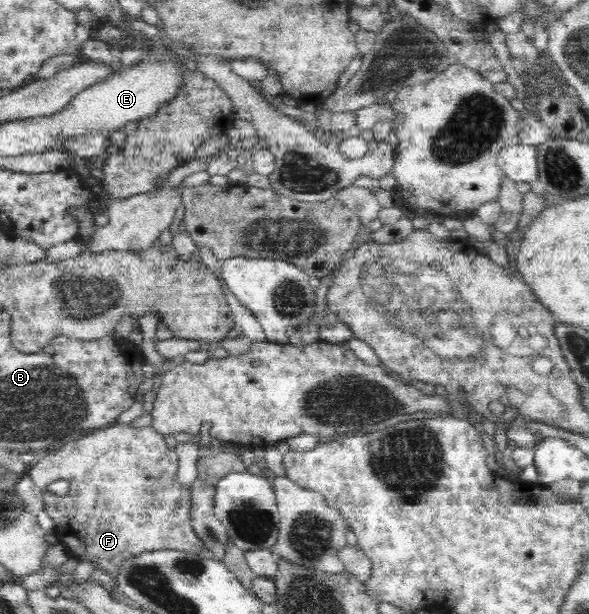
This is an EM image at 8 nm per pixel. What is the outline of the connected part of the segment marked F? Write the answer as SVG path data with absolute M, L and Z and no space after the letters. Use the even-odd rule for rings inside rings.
M115 422L69 441L52 453L48 451L46 457L27 468L26 474L44 492L45 510L55 523L53 532L58 543L62 543L80 561L96 561L98 569L116 576L125 560L140 556L140 553L172 549L210 557L190 524L191 486L184 486L176 480L178 467L177 453L168 448L164 436L152 425L134 428L131 424ZM60 479L69 483L69 492L64 496L46 488Z

